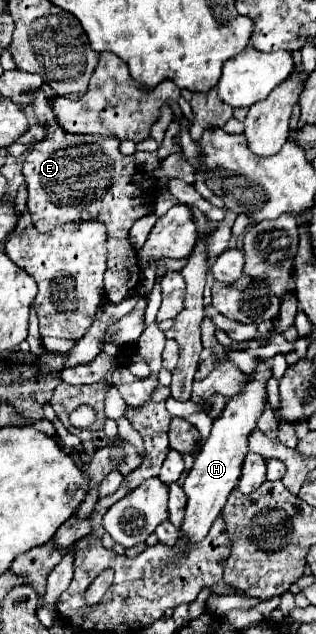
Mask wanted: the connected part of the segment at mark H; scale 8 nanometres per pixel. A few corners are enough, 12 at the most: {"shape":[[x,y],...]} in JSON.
{"shape":[[270,367],[228,399],[182,485],[194,545],[238,485]]}

